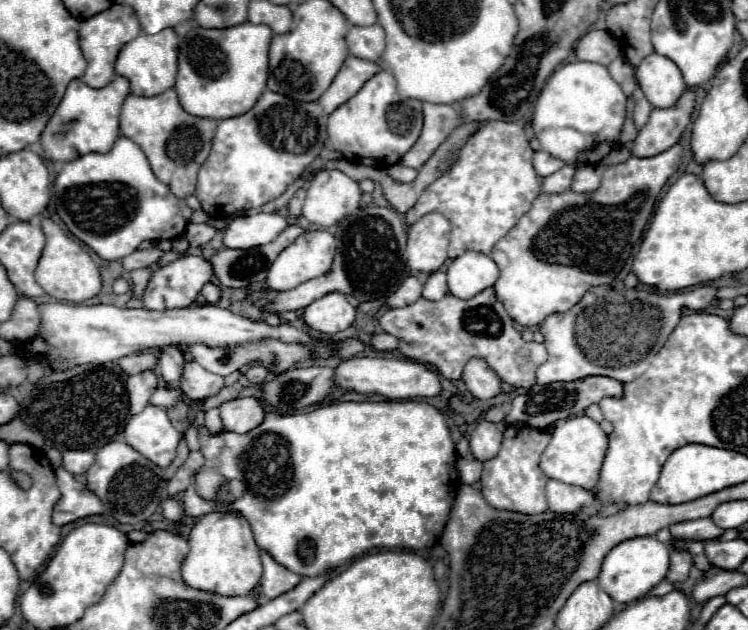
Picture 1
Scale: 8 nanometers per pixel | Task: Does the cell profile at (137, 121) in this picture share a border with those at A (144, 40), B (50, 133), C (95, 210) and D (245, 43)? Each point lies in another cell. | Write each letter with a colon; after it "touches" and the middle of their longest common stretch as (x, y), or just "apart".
A: touches (151, 96)
B: touches (119, 114)
C: touches (151, 167)
D: touches (187, 111)

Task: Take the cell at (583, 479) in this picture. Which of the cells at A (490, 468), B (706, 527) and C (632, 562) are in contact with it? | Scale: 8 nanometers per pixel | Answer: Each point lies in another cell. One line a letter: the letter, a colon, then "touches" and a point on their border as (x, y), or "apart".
A: touches (541, 454)
B: apart
C: apart

